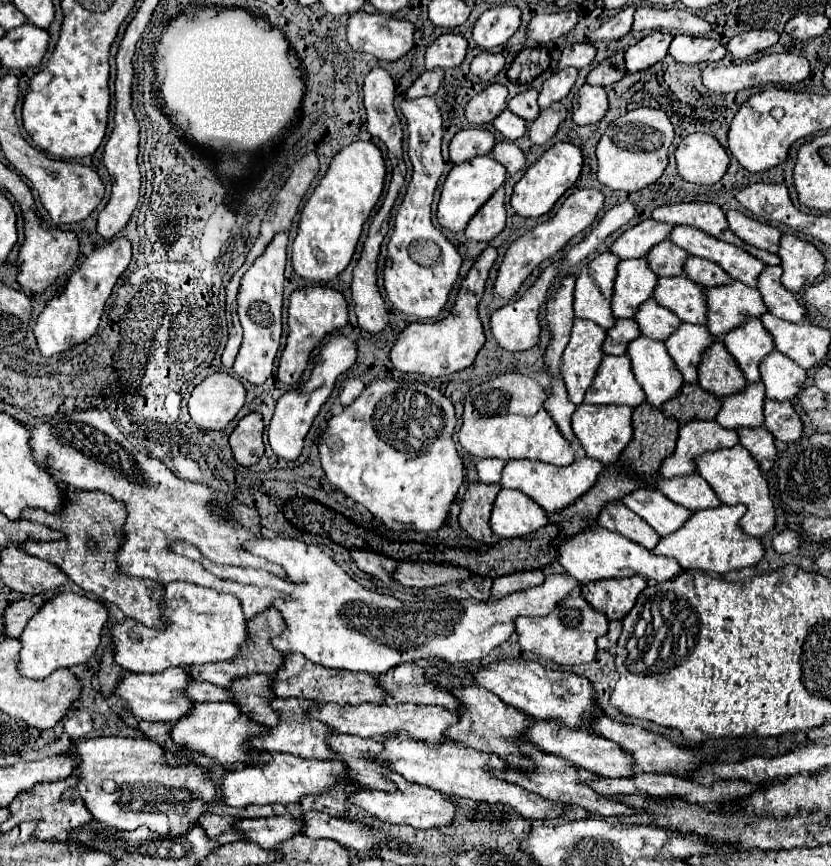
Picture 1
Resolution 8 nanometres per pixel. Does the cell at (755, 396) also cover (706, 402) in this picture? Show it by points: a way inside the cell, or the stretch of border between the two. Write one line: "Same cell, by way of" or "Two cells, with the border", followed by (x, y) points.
Two cells, with the border (716, 419), (717, 414), (721, 409), (722, 401)

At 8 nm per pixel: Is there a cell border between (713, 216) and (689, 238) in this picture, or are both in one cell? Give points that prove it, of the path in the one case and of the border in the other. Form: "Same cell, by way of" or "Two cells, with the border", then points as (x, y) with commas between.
Two cells, with the border (674, 226), (687, 225), (702, 230), (712, 237), (743, 248), (743, 250), (752, 254), (756, 259), (768, 265)

